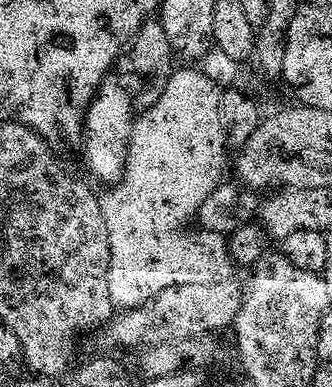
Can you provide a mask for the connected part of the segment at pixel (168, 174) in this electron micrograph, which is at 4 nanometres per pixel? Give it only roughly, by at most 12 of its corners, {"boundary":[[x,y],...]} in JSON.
{"boundary":[[175,69],[100,198],[115,307],[232,270],[182,230],[223,181],[220,87]]}

